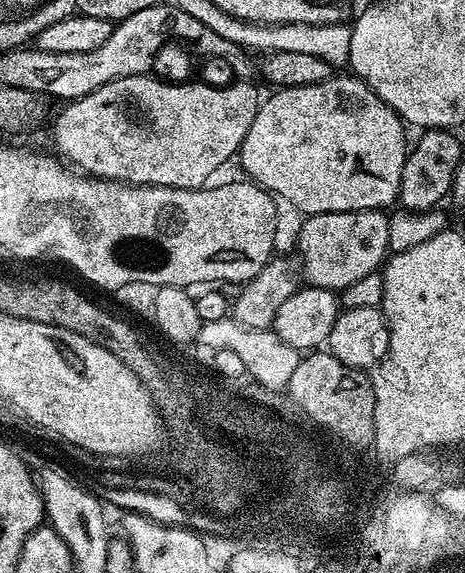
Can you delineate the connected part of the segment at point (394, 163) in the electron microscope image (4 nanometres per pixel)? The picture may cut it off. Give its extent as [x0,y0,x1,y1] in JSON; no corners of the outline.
[239,75,407,215]

